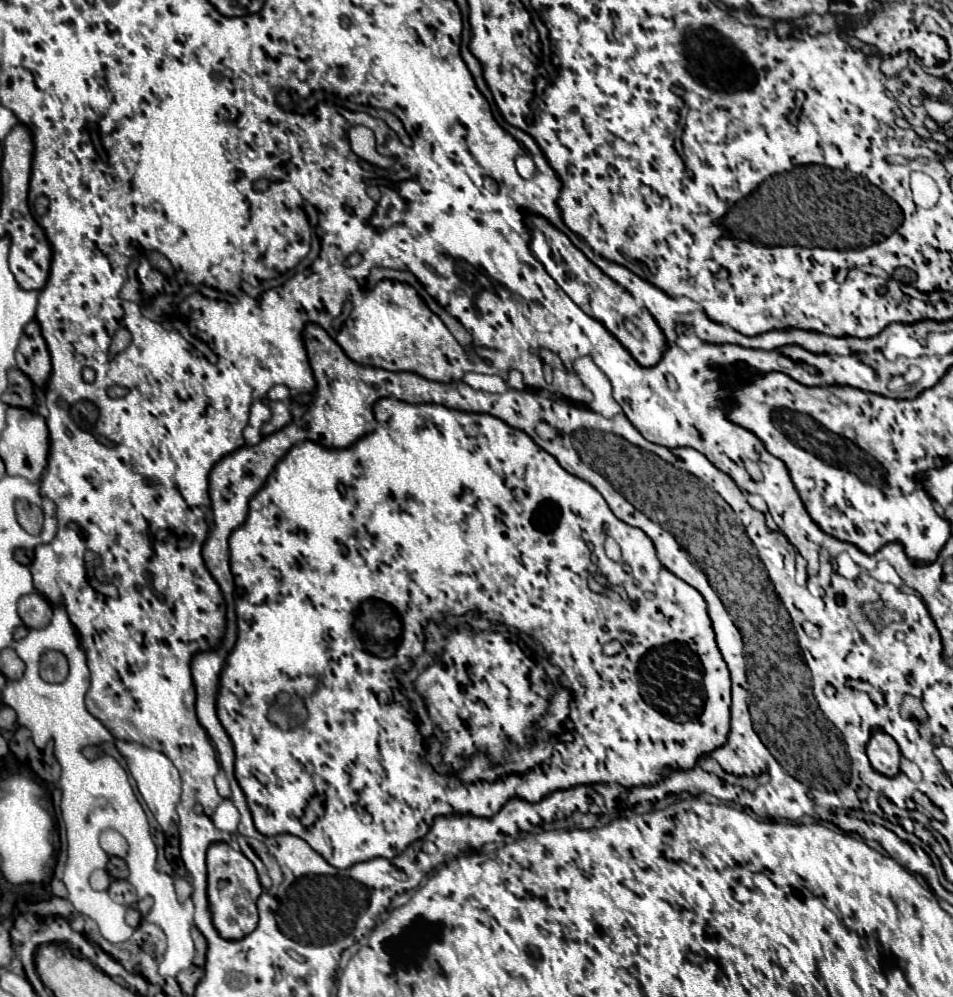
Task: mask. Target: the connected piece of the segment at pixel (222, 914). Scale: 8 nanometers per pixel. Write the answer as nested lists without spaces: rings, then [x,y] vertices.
[[[216,843],[208,849],[206,867],[208,867],[208,901],[212,909],[214,927],[218,927],[218,933],[226,939],[242,939],[244,935],[252,933],[258,925],[256,899],[260,897],[262,889],[256,869],[240,851],[234,851],[226,843]]]

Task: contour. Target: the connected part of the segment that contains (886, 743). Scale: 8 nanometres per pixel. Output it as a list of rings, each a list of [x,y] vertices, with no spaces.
[[[876,731],[866,745],[866,755],[874,771],[878,771],[880,775],[896,777],[900,773],[900,749],[890,735]]]

